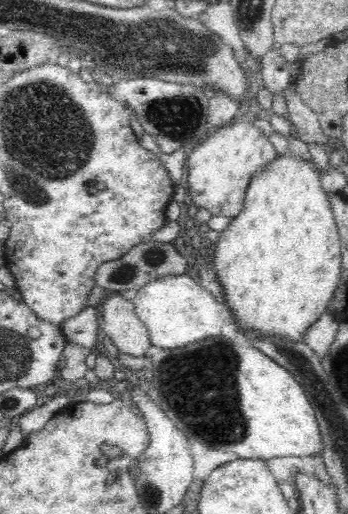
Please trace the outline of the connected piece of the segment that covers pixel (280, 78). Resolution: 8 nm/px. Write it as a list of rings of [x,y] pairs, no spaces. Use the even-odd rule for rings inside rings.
[[[268,51],[262,58],[262,79],[264,88],[266,88],[273,99],[273,108],[271,113],[276,113],[289,120],[287,106],[282,92],[288,88],[290,83],[290,73],[292,72],[292,63],[287,62],[284,56],[277,51]]]

